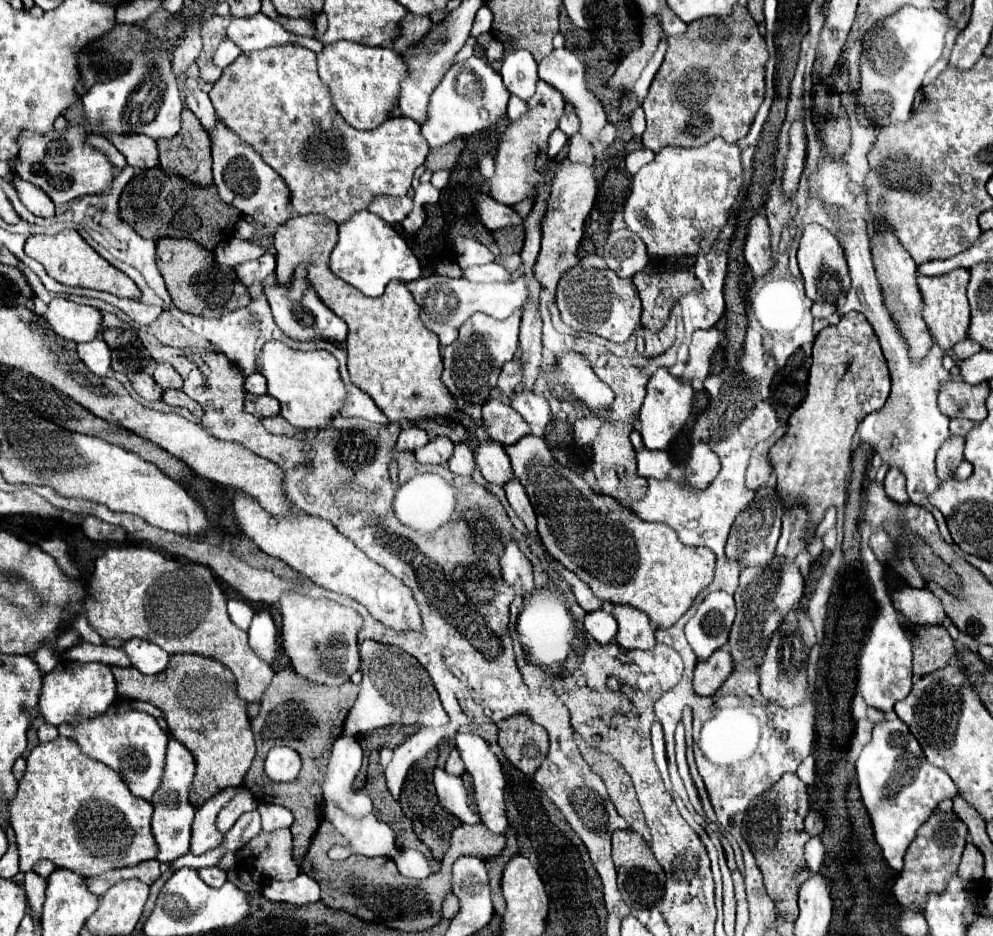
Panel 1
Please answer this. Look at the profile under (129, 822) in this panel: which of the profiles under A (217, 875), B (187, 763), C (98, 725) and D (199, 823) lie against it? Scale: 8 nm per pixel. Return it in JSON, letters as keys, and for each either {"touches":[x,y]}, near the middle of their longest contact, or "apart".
{"A":"apart","B":{"touches":[151,829]},"C":{"touches":[106,766]},"D":"apart"}

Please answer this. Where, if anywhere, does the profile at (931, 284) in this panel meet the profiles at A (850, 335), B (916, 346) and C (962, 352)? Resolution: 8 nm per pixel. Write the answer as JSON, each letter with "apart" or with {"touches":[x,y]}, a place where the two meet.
{"A":"apart","B":{"touches":[923,309]},"C":{"touches":[958,341]}}

